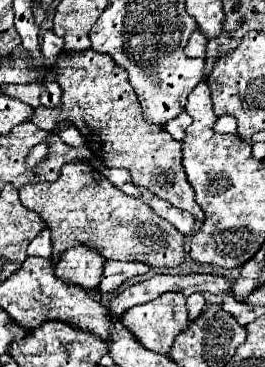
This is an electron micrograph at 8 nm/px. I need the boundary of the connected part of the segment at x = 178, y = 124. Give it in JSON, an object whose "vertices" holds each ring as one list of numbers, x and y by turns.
{"vertices":[[184,111,181,114,178,114,176,118,168,120,164,128,170,132,170,136,174,136,174,140,182,142,182,138,184,138,184,130,186,130,186,126,188,126,190,122,192,122,192,118,190,118,187,112]]}

